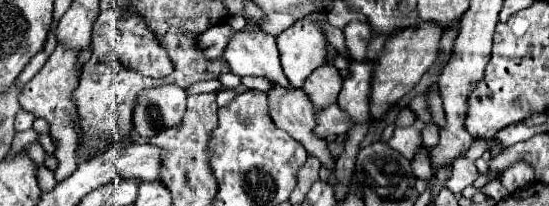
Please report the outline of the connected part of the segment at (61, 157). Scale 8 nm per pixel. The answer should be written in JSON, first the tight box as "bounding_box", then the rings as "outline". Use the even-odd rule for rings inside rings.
{"bounding_box":[18,45,78,181],"outline":[[[58,45],[54,49],[54,53],[48,57],[48,61],[44,63],[44,67],[34,75],[34,79],[30,79],[30,83],[24,85],[24,89],[18,95],[20,107],[24,111],[30,111],[34,117],[42,117],[50,123],[50,137],[56,145],[54,155],[58,159],[58,167],[54,169],[56,181],[62,181],[64,177],[68,177],[74,171],[74,167],[78,165],[78,153],[76,153],[78,133],[72,123],[72,119],[76,119],[76,107],[72,101],[74,87],[78,85],[76,61],[78,61],[78,51],[70,51],[68,47]]]}

